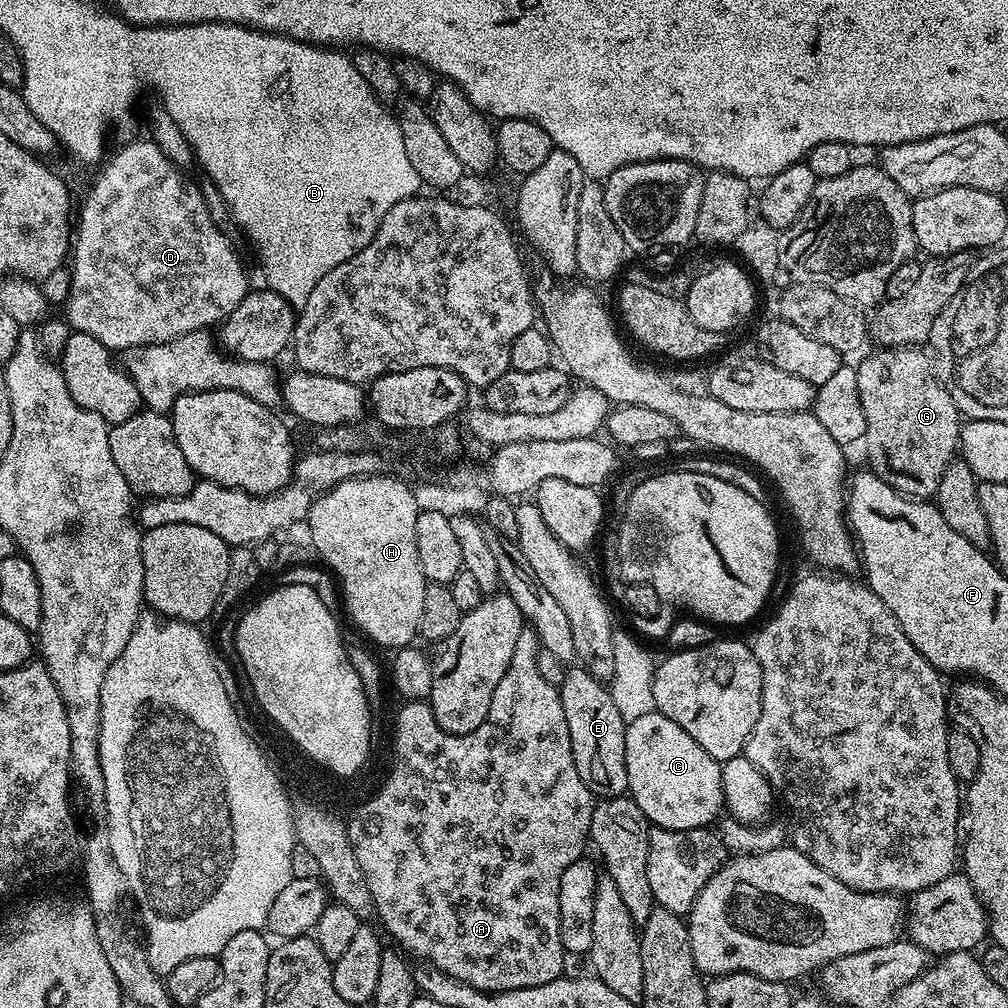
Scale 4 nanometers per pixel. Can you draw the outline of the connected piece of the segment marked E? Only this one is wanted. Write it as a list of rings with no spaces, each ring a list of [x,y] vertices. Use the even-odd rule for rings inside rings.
[[[577,666],[567,669],[558,691],[562,714],[566,714],[566,726],[570,730],[570,750],[574,754],[574,766],[578,766],[578,778],[586,782],[593,797],[625,795],[628,792],[626,725],[614,706],[614,698],[609,689],[587,668]]]

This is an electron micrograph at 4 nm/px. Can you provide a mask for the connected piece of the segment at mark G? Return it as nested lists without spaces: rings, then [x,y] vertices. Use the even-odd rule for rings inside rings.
[[[884,346],[881,352],[855,365],[858,398],[862,398],[862,414],[866,414],[864,440],[868,444],[871,471],[905,498],[927,501],[935,497],[946,466],[958,452],[962,413],[954,398],[936,375],[933,357],[920,346]]]

